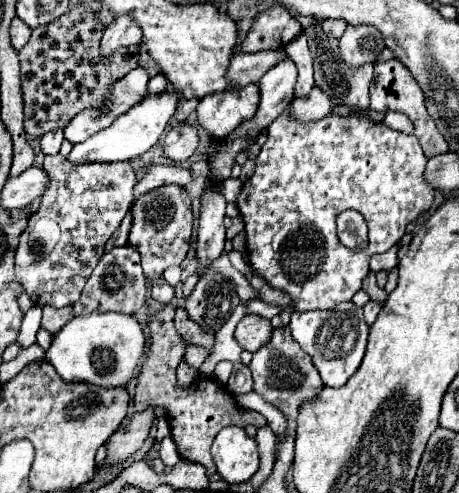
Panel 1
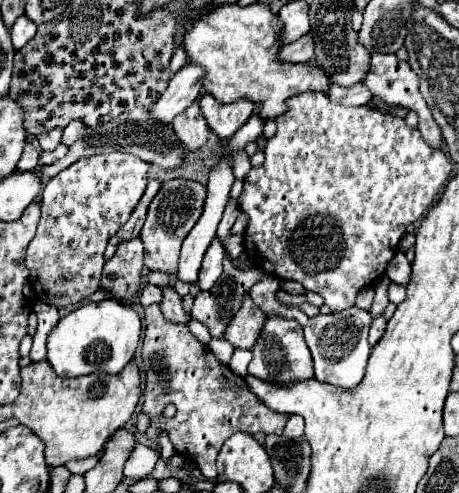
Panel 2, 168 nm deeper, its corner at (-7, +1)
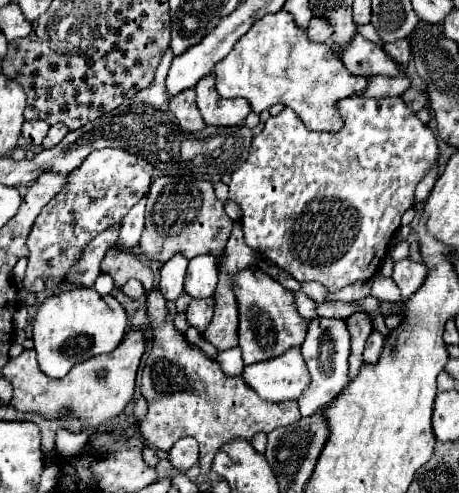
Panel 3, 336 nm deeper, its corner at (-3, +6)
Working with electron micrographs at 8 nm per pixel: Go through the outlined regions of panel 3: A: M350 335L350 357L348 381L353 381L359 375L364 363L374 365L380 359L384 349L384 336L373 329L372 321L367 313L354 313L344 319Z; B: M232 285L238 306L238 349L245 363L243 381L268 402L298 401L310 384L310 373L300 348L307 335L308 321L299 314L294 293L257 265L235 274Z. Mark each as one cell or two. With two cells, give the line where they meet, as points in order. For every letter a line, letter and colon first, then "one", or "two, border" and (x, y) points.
A: two, border (374, 329), (364, 342), (361, 355), (364, 362)
B: two, border (299, 347), (293, 346), (275, 357), (245, 365)

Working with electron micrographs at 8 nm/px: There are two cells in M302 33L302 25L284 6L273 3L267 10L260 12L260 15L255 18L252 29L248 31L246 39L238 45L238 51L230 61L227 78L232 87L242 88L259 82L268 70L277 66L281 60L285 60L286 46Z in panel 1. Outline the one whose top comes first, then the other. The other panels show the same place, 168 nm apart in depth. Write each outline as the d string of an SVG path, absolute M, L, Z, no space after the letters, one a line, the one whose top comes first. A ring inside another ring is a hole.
M273 3L255 18L246 39L238 45L243 53L286 49L286 46L303 33L303 27L291 11Z
M282 48L253 53L238 50L230 61L227 78L234 88L257 83L268 70L277 66L286 57L286 51Z

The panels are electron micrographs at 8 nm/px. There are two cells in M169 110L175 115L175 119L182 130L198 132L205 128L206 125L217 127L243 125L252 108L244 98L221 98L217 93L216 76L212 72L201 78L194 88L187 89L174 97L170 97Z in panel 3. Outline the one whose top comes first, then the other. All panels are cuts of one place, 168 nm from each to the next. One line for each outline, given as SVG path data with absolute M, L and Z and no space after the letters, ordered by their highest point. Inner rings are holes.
M214 72L206 74L197 85L196 102L205 125L238 126L243 125L252 108L244 98L224 99L216 88Z
M195 87L170 97L169 110L182 130L198 132L206 126L197 107Z

